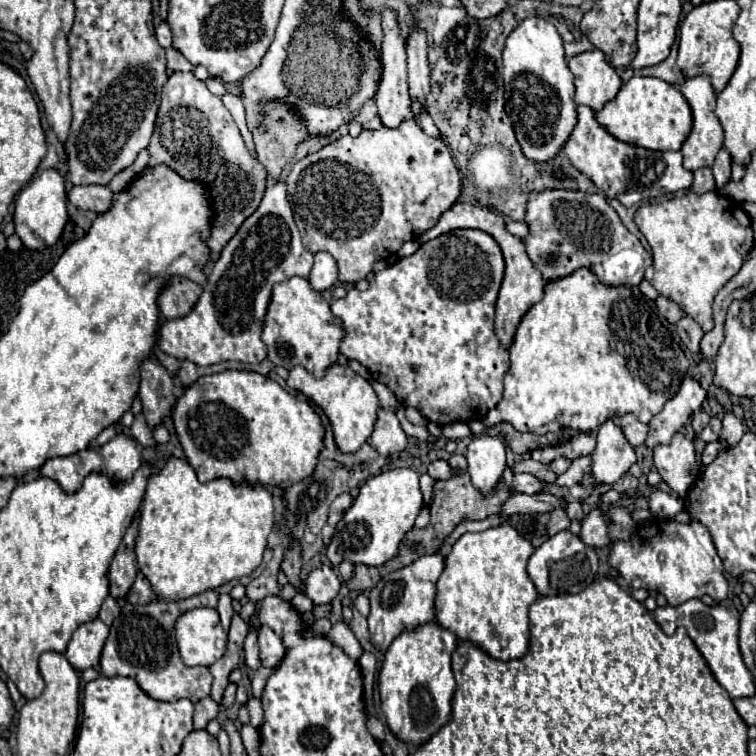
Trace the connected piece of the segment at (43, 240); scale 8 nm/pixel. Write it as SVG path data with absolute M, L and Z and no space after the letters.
M46 168L38 172L18 194L16 210L14 210L14 224L16 234L30 250L42 250L46 246L54 246L60 238L64 224L68 220L66 210L66 176L58 168Z

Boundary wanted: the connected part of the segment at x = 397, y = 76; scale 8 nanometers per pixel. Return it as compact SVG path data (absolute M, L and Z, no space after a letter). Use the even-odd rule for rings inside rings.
M382 10L382 64L384 64L384 74L382 82L376 94L376 106L378 106L378 116L384 126L394 128L400 122L412 118L410 112L410 94L408 94L408 68L406 68L406 50L404 50L404 38L400 34L398 26L398 14L396 10Z

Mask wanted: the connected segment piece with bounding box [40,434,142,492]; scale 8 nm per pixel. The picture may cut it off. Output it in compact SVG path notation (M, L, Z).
M116 434L110 442L98 446L98 448L88 448L88 450L82 450L82 452L76 452L72 456L66 456L66 458L52 458L48 460L42 468L40 468L40 474L44 474L46 478L52 478L56 480L62 490L66 492L76 492L82 484L82 480L90 474L90 472L102 472L102 474L108 474L112 478L118 478L118 480L130 480L132 474L136 472L136 468L142 464L142 458L140 458L140 452L138 452L138 444L134 438L126 436L126 434Z

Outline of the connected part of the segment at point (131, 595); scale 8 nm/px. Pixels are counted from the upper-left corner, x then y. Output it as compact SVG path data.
M138 572L138 576L136 576L136 580L134 580L134 584L132 584L126 600L130 604L148 604L148 602L154 600L154 594L150 590L150 584L148 584L148 580L140 572Z

